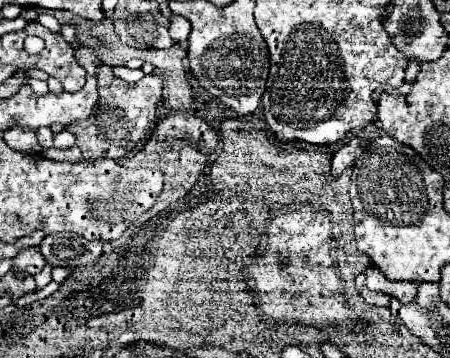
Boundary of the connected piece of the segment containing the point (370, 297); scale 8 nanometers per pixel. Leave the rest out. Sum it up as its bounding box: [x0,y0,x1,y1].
[357,275,391,307]

